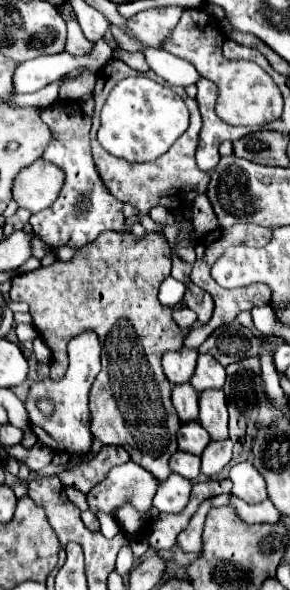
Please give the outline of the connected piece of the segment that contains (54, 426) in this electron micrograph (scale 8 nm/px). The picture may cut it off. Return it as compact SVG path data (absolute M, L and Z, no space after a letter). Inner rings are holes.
M85 331L83 335L77 335L75 339L69 341L69 367L65 375L59 381L53 381L51 377L45 377L43 381L37 381L29 387L29 395L25 401L25 409L31 419L31 429L37 435L37 439L55 451L65 451L65 453L89 453L93 437L89 431L89 389L101 371L101 347L99 339L91 335L91 331ZM39 395L47 395L49 399L55 401L55 415L51 419L43 419L39 415L39 409L35 407L35 399Z

